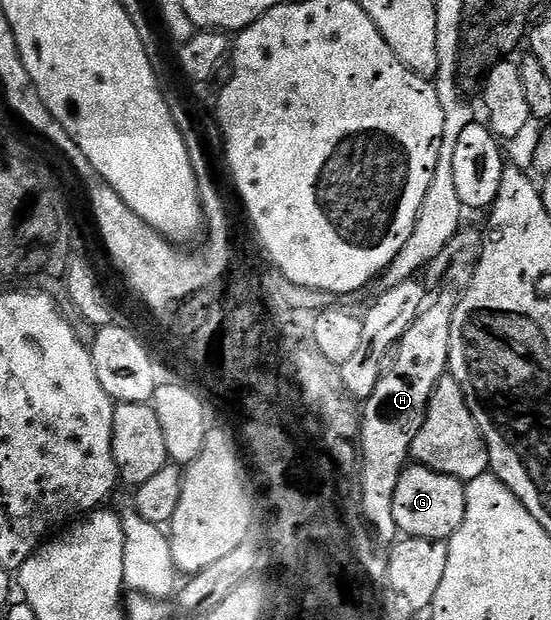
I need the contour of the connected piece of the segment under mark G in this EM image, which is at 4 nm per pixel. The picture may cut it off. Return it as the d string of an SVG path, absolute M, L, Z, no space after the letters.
M404 467L393 497L395 525L404 536L446 541L461 525L466 508L464 480L443 475L428 467Z

